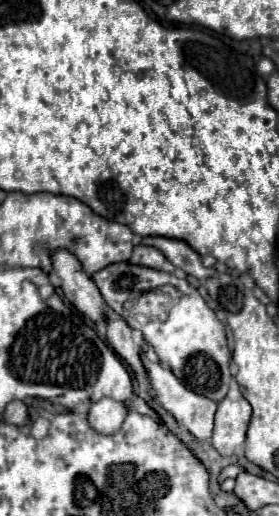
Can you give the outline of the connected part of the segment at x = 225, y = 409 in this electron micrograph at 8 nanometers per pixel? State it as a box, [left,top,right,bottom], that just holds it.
[210,396,252,456]

